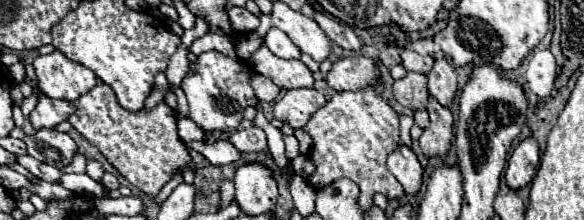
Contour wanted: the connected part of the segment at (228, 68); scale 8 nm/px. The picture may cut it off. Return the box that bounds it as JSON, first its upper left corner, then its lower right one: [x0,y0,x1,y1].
[182,51,258,131]

